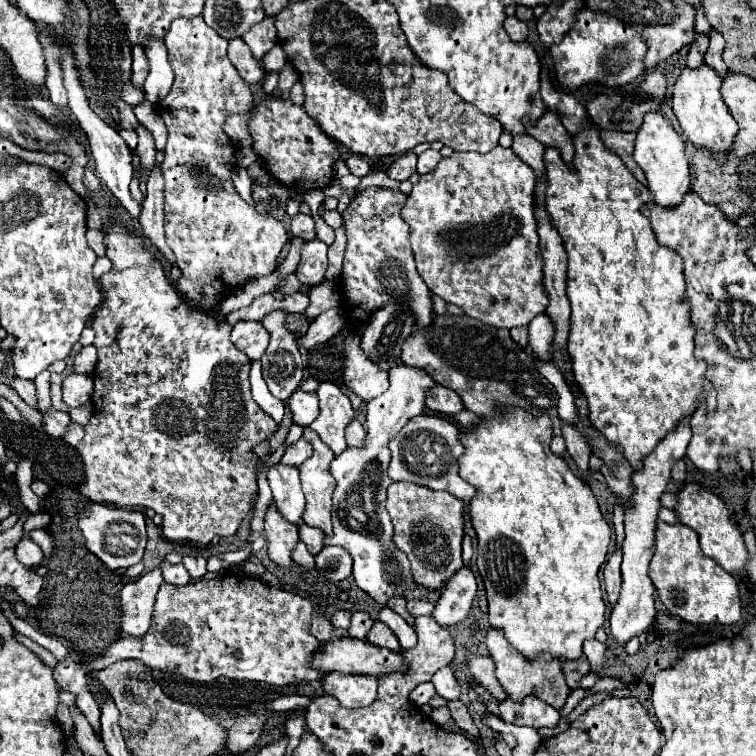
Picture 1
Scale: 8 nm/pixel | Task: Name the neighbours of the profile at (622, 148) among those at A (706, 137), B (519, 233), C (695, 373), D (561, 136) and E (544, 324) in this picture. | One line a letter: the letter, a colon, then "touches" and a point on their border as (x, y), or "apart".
A: apart
B: apart
C: touches (621, 159)
D: apart
E: apart

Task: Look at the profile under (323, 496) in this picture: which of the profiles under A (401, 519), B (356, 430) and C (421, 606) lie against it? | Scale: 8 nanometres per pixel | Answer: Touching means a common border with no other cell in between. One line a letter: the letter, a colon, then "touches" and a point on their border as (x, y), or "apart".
A: apart
B: apart
C: apart

